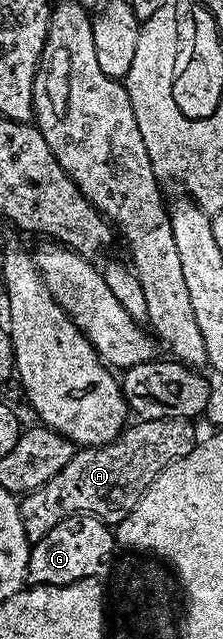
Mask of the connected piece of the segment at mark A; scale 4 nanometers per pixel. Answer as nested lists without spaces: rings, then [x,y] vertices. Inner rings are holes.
[[[187,418],[139,420],[124,428],[112,444],[80,447],[73,458],[65,462],[65,470],[57,470],[45,486],[26,493],[19,500],[21,526],[25,526],[27,539],[34,542],[45,538],[53,526],[70,516],[93,515],[108,526],[117,526],[132,512],[137,502],[141,502],[157,474],[194,450],[197,437],[191,424],[194,423]]]

